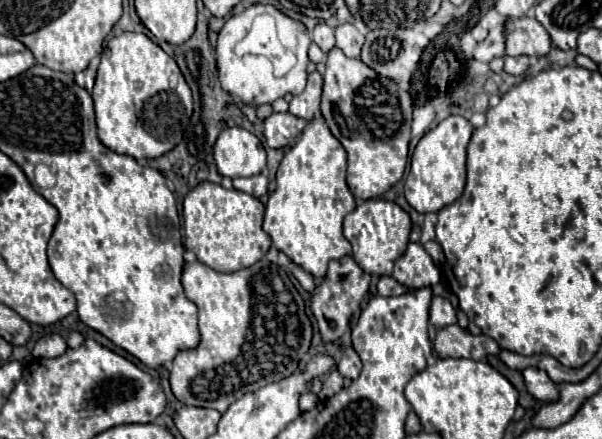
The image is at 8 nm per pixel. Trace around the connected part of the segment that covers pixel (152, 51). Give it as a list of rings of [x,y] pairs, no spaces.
[[[121,33],[109,39],[91,97],[101,143],[135,159],[153,159],[171,151],[181,141],[193,113],[191,91],[177,63],[143,33]]]

